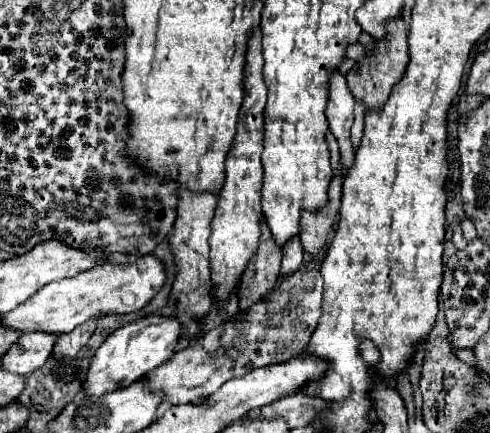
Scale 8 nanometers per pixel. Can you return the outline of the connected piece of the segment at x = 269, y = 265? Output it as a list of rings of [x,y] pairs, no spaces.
[[[261,220],[261,236],[257,254],[249,260],[241,284],[239,284],[239,304],[241,308],[259,302],[273,286],[277,286],[279,270],[281,270],[283,248],[273,240],[273,234],[265,220]]]

